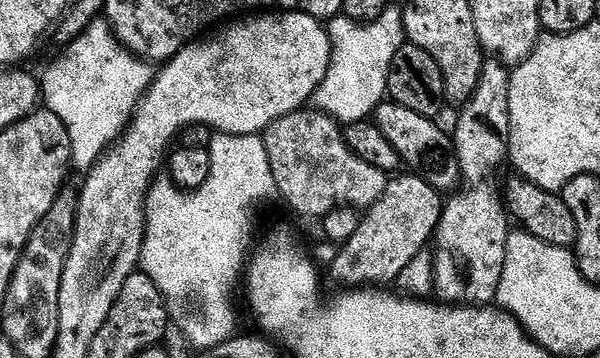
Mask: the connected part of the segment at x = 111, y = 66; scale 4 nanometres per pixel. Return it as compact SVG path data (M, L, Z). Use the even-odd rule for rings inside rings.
M102 19L91 23L69 45L64 55L41 76L42 101L68 129L73 166L88 173L122 137L138 104L154 82L156 69L127 50Z

